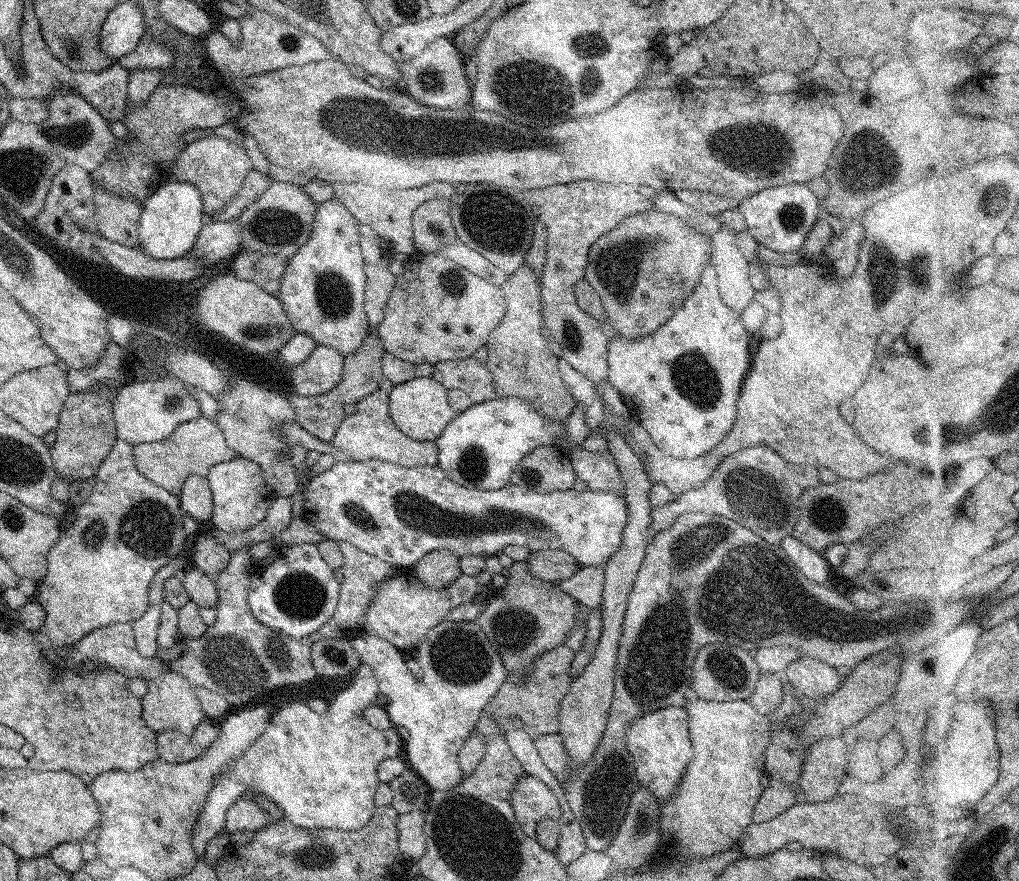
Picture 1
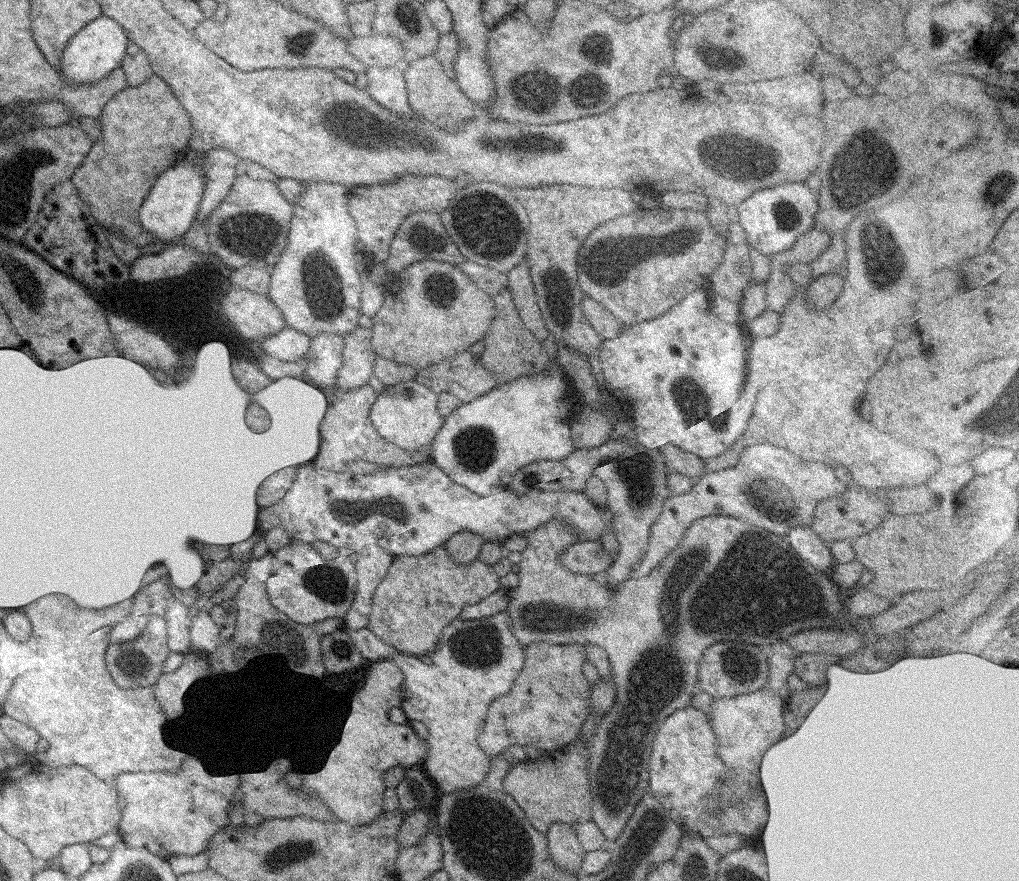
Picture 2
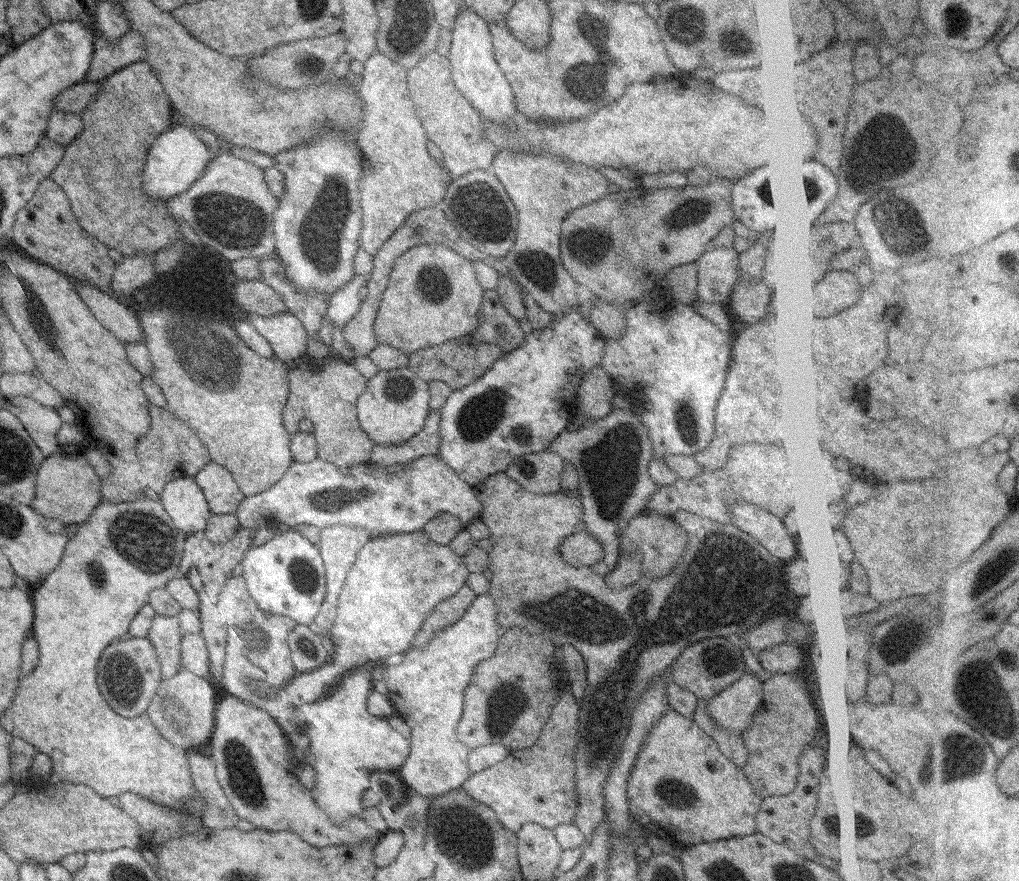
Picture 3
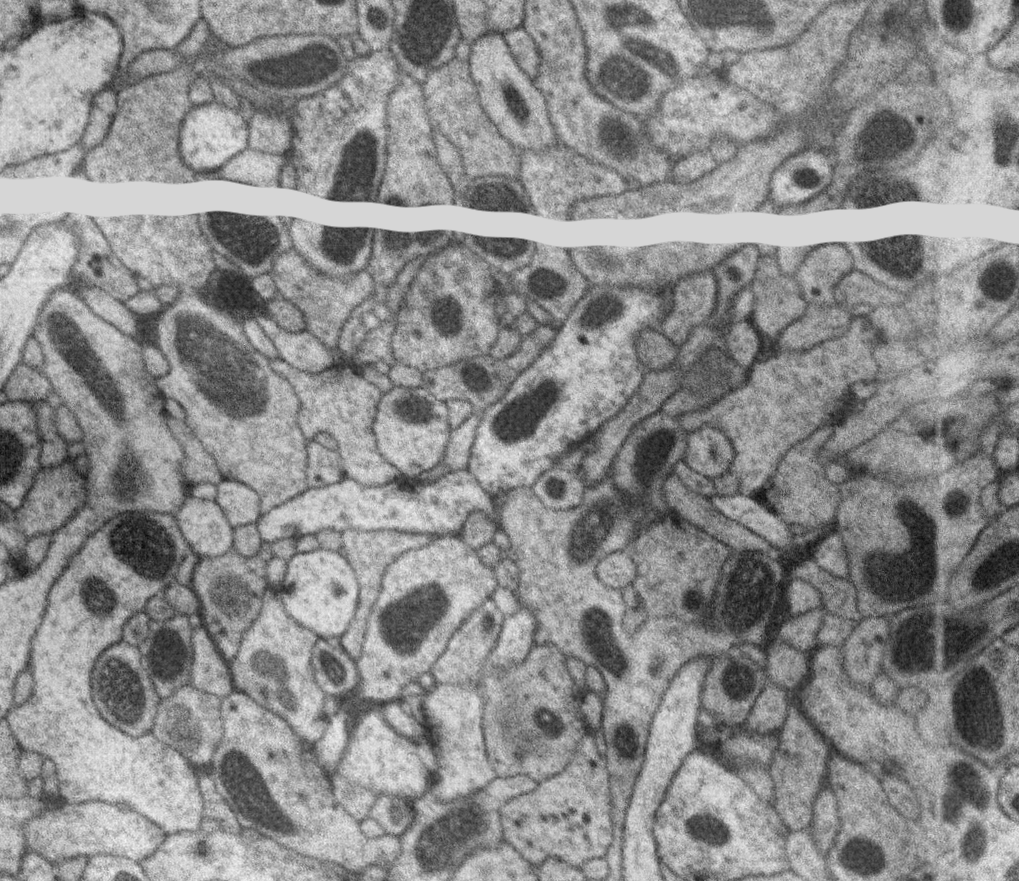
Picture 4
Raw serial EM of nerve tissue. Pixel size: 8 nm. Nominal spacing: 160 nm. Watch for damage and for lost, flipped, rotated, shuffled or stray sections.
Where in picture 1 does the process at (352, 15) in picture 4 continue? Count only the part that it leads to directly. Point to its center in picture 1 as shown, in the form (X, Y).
(267, 44)

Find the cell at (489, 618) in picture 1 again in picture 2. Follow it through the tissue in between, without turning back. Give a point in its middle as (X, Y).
(727, 582)

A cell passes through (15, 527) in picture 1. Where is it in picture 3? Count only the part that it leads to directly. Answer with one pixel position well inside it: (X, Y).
(33, 552)

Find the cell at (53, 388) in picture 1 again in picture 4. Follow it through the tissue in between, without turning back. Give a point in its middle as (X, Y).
(54, 450)

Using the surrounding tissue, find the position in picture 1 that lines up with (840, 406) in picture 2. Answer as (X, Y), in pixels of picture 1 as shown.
(830, 410)

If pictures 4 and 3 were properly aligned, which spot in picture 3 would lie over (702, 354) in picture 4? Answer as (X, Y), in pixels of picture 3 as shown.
(678, 336)

